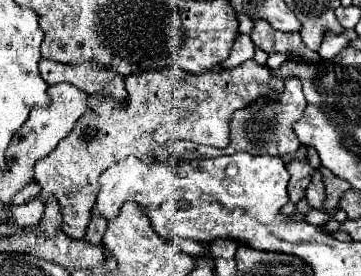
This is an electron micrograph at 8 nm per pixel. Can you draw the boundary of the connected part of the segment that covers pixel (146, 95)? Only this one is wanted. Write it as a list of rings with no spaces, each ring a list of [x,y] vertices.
[[[253,59],[241,63],[235,69],[211,69],[201,75],[187,75],[181,69],[163,69],[163,71],[145,71],[139,75],[131,75],[125,79],[127,87],[127,99],[125,105],[119,107],[113,99],[107,99],[103,95],[89,97],[91,113],[83,115],[79,123],[75,123],[75,129],[71,135],[67,135],[45,159],[41,159],[35,165],[35,181],[41,185],[41,199],[45,201],[49,195],[53,195],[61,205],[63,215],[63,233],[75,239],[85,237],[85,229],[91,221],[91,211],[95,203],[95,191],[97,191],[97,177],[103,169],[109,165],[135,155],[141,161],[155,161],[155,149],[171,139],[185,139],[195,141],[201,145],[213,145],[213,147],[227,147],[229,143],[229,121],[231,115],[249,103],[257,101],[259,97],[269,95],[271,91],[271,73],[267,67],[257,65]]]

